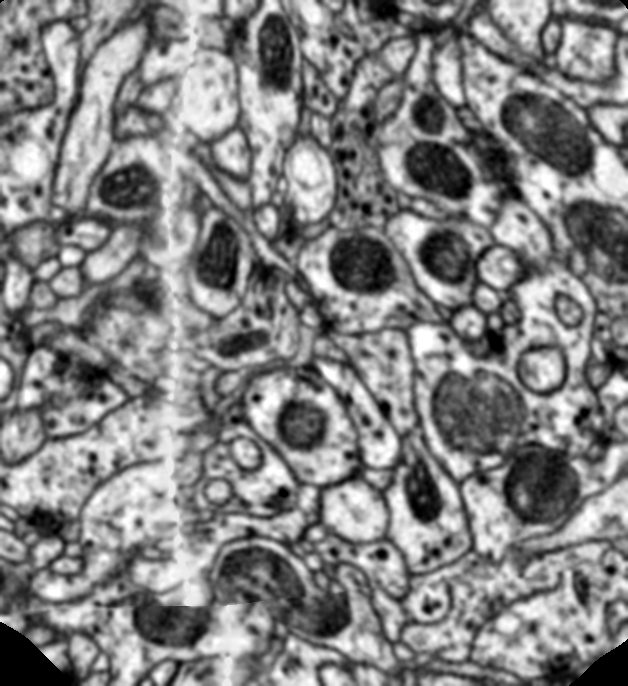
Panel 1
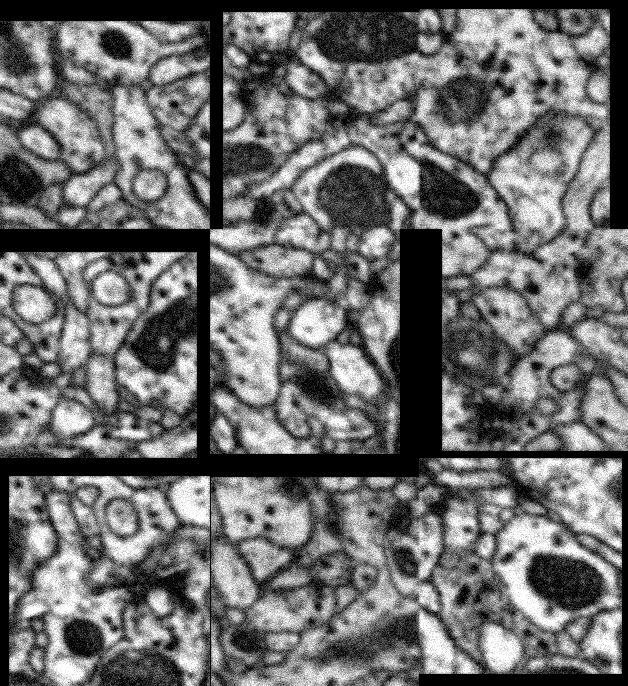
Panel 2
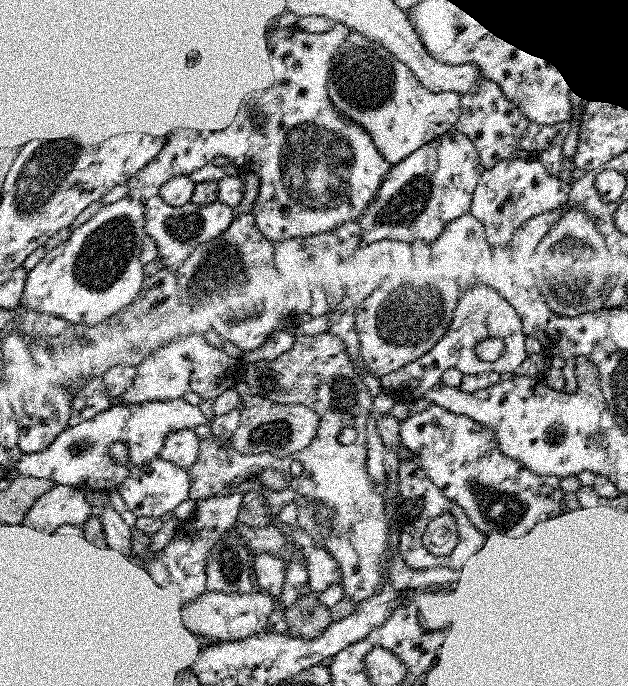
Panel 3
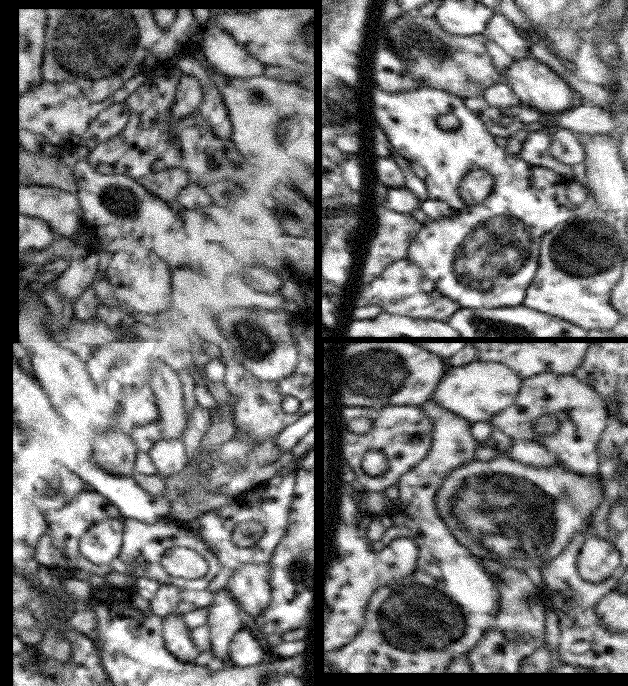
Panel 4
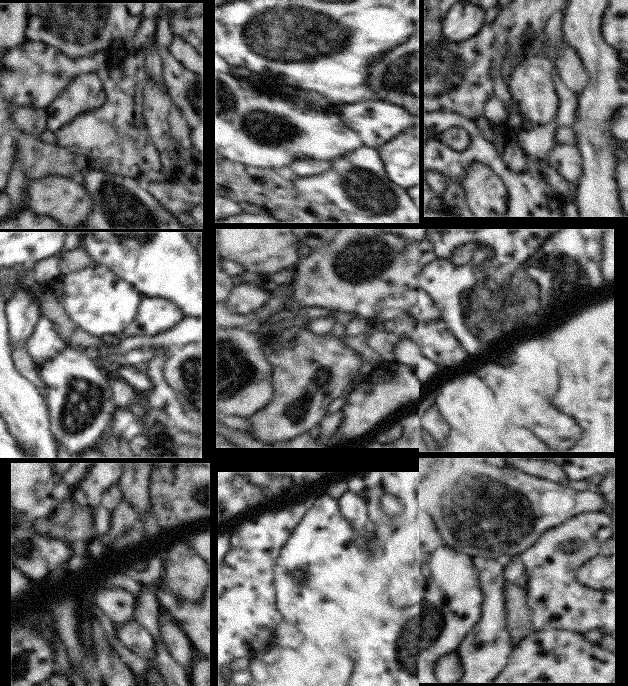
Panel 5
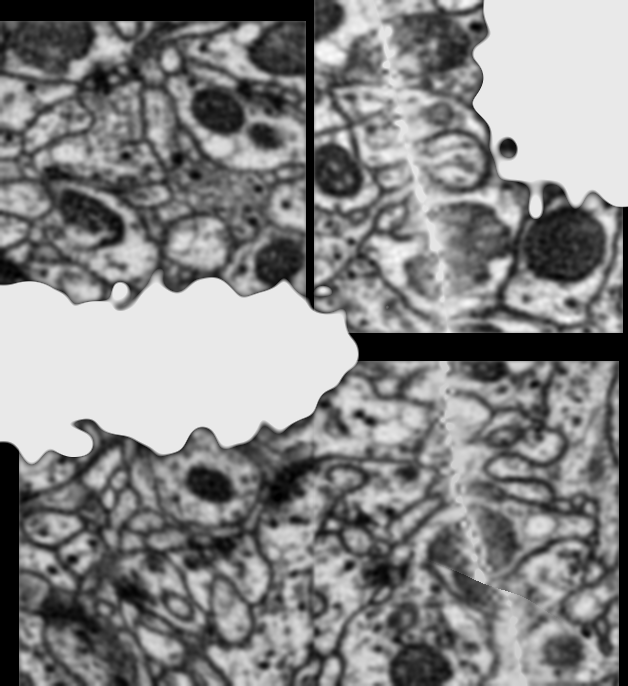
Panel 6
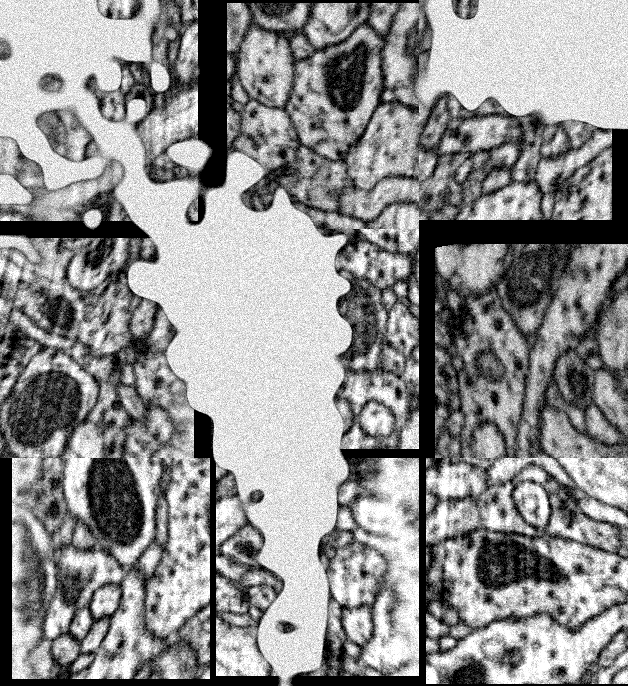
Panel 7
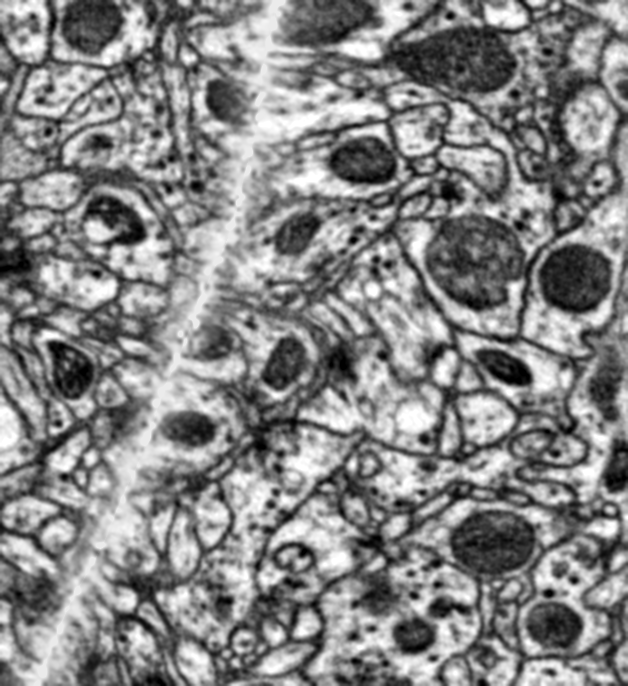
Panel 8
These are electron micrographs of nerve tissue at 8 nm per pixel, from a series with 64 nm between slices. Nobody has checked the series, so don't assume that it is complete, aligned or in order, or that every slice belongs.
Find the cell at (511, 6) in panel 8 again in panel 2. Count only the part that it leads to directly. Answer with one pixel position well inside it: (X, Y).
(318, 321)

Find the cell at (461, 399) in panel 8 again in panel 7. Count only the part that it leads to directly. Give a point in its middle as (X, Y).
(265, 67)

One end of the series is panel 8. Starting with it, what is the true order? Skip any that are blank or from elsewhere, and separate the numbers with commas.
8, 6, 5, 1, 4, 3, 7, 2

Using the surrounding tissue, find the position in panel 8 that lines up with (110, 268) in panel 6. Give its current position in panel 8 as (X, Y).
(125, 263)

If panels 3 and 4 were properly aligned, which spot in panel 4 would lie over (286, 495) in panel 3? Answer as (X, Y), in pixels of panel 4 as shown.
(213, 384)

